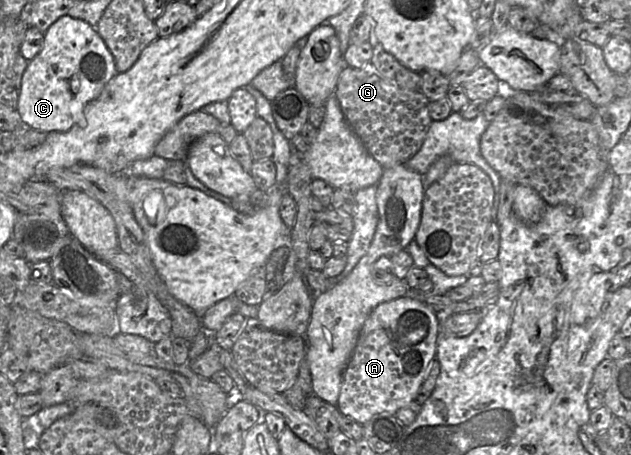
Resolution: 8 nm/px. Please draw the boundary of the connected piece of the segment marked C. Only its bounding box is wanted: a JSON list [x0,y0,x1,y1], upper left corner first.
[17,16,117,133]

